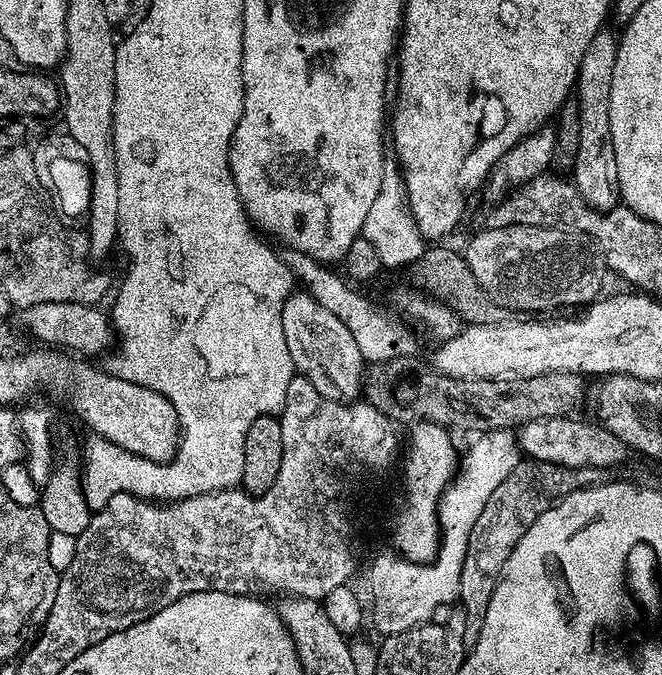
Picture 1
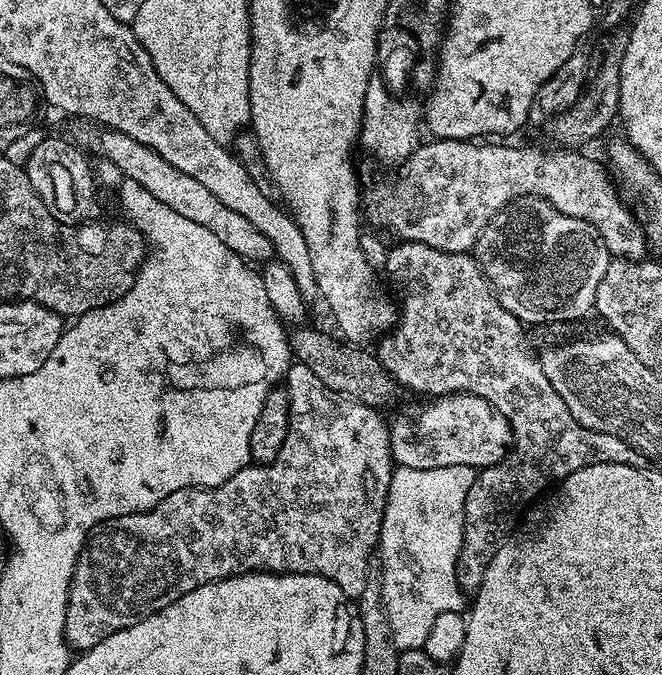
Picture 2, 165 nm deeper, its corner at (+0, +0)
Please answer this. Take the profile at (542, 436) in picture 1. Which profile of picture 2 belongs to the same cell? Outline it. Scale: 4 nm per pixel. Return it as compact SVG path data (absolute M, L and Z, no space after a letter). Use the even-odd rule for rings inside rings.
M447 393L419 409L393 419L388 433L393 461L402 468L432 470L441 466L470 466L477 470L501 461L512 444L512 431L492 403L468 393Z

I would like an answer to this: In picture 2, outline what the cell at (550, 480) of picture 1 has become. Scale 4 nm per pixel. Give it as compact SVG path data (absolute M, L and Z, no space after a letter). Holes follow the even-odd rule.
M397 243L388 249L386 276L404 284L404 305L398 308L396 327L387 336L381 336L374 348L380 365L396 379L397 385L412 392L428 394L468 393L485 399L505 416L512 431L512 444L501 461L489 468L479 469L466 494L464 503L464 533L456 563L456 581L465 594L475 594L482 586L482 578L489 565L489 556L496 548L496 536L508 528L513 513L520 503L528 500L537 489L544 489L578 470L595 464L641 467L642 457L637 448L631 448L614 434L590 430L582 426L566 410L566 402L550 386L550 378L542 370L539 359L523 348L525 325L521 324L492 292L487 278L482 274L475 255L467 252L434 250L425 244Z

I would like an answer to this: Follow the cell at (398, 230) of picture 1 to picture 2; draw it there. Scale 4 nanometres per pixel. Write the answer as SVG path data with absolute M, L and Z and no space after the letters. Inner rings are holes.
M374 72L366 84L358 140L361 147L364 146L378 161L388 166L394 166L394 168L403 165L404 161L412 156L422 138L420 137L421 103L408 98L411 97L397 96L391 92L385 84L384 77L378 72Z

